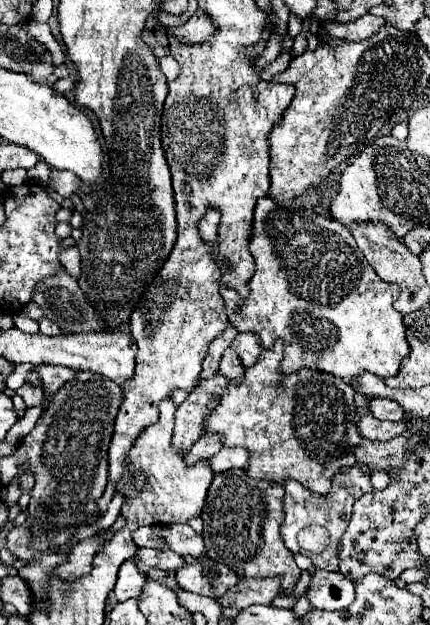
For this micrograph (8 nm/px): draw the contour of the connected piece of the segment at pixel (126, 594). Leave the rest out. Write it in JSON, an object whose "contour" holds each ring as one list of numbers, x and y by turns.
{"contour":[[125,561,119,569,119,579,113,589,117,601,127,601,131,597,139,597,141,587,143,587,143,575,139,573,139,569,135,569,133,561]]}

